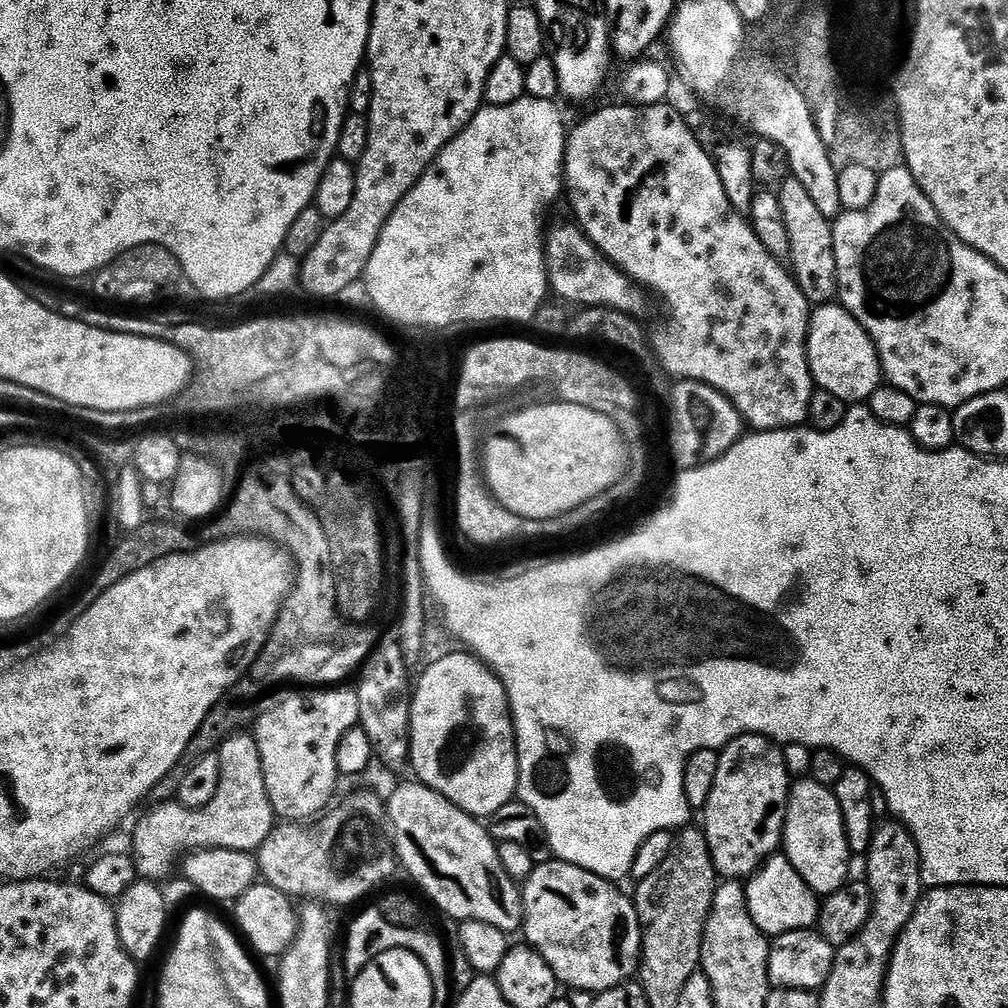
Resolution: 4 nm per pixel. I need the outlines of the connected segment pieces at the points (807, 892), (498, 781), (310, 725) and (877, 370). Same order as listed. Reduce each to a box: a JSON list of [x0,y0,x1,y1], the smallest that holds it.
[[746,854,821,938],[410,650,520,818],[254,687,359,821],[808,303,882,402]]

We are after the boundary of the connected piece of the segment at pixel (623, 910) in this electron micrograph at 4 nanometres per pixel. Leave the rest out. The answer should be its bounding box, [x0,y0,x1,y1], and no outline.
[522,859,640,994]

